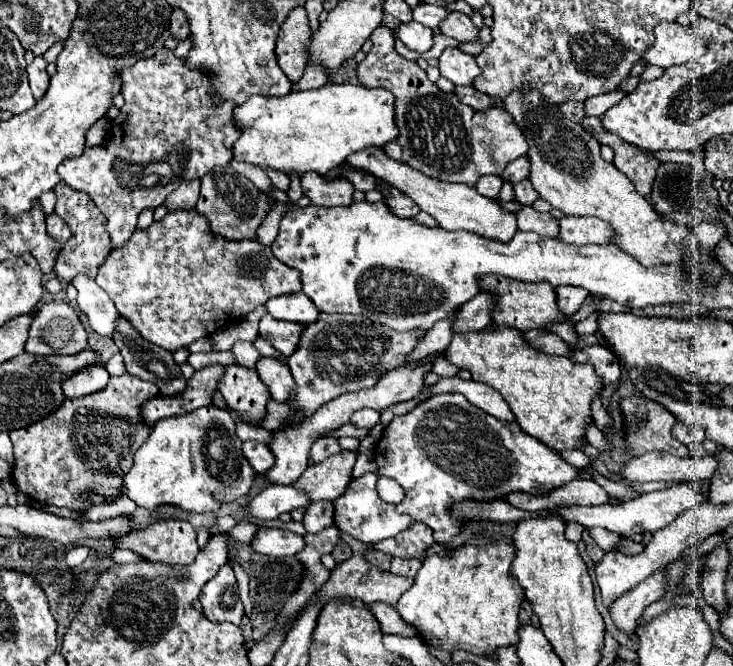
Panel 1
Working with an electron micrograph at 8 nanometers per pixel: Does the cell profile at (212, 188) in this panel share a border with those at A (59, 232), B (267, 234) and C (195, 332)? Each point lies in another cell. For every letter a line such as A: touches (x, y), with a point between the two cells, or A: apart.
A: apart
B: touches (261, 223)
C: touches (219, 236)

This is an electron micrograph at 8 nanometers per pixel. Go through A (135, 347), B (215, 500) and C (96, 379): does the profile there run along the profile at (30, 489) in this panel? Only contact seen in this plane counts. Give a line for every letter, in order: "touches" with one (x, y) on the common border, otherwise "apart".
A: touches (144, 380)
B: touches (133, 460)
C: touches (91, 392)

